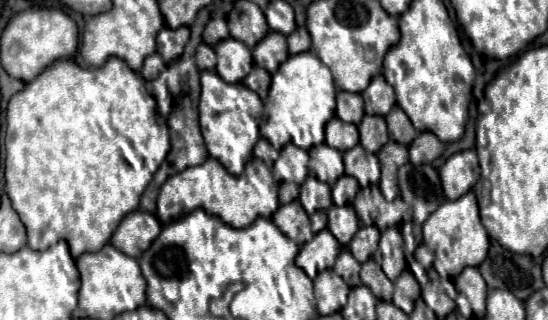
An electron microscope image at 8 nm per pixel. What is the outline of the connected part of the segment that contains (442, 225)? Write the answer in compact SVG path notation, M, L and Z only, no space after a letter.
M470 190L468 194L460 196L458 200L448 200L444 204L440 204L424 222L423 240L421 244L432 252L446 268L446 272L456 278L466 266L480 266L488 254L488 234L484 232L484 226L480 222L478 216L478 204L476 204L476 196Z

